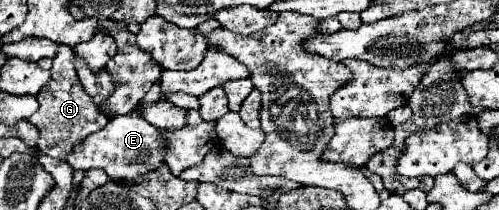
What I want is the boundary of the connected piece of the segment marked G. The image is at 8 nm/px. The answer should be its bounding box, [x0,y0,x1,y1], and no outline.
[30,45,108,159]

